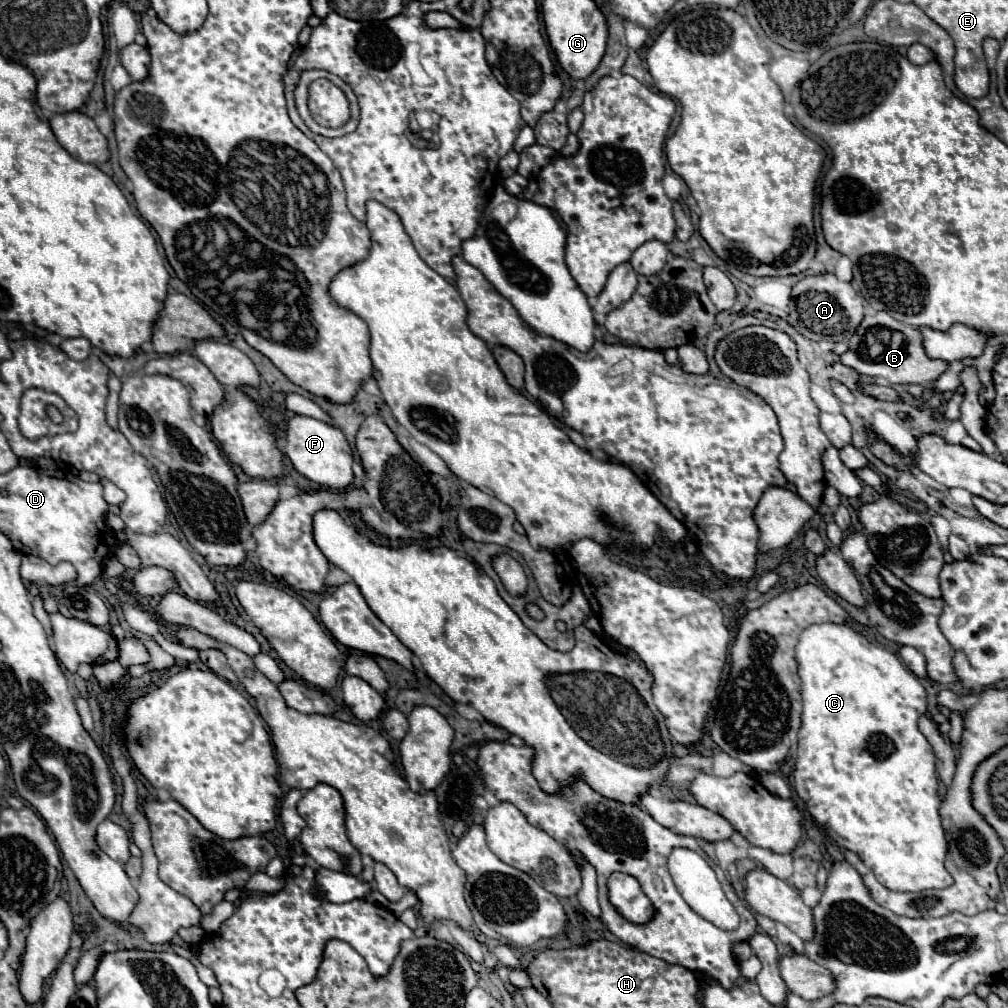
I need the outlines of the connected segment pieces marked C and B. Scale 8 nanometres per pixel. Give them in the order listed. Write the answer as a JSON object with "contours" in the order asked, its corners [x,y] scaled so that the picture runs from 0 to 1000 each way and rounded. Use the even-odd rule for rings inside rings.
{"contours":[[[[807,619],[793,629],[793,637],[789,641],[789,655],[791,655],[791,669],[795,673],[795,722],[793,722],[793,744],[791,756],[787,766],[787,782],[791,790],[801,798],[805,810],[816,819],[816,823],[826,831],[832,839],[848,845],[860,861],[868,867],[868,871],[886,885],[914,885],[926,881],[939,881],[943,879],[943,867],[938,863],[936,853],[939,845],[939,831],[934,821],[932,813],[932,798],[934,792],[930,790],[930,766],[928,766],[928,748],[920,732],[912,726],[910,716],[920,706],[920,687],[910,671],[894,659],[894,655],[884,649],[882,645],[864,639],[856,629],[844,625],[838,619]]],[[[880,310],[860,312],[848,331],[842,335],[840,349],[836,349],[832,355],[836,363],[848,367],[850,371],[876,375],[882,381],[922,381],[939,367],[939,361],[936,361],[936,357],[920,357],[920,351],[912,341],[912,329],[908,329],[906,323],[884,315]]]]}

